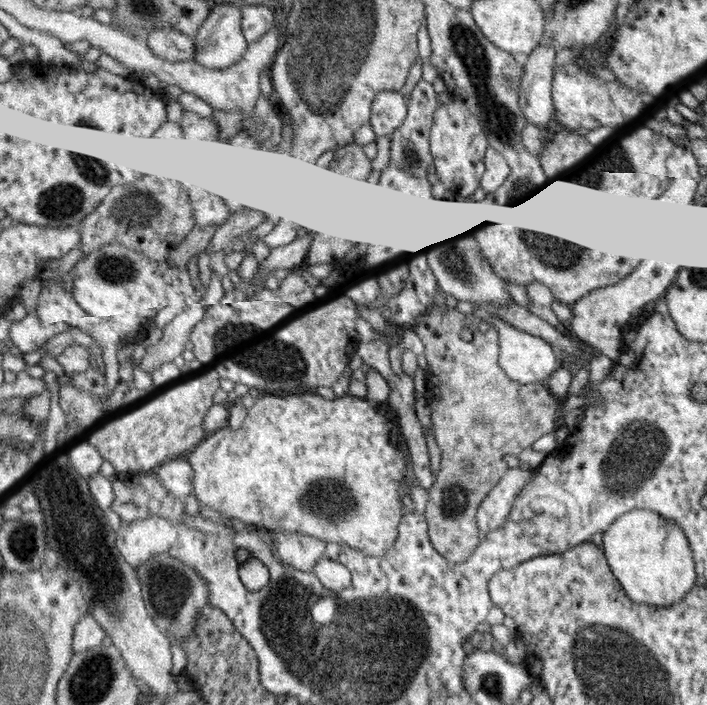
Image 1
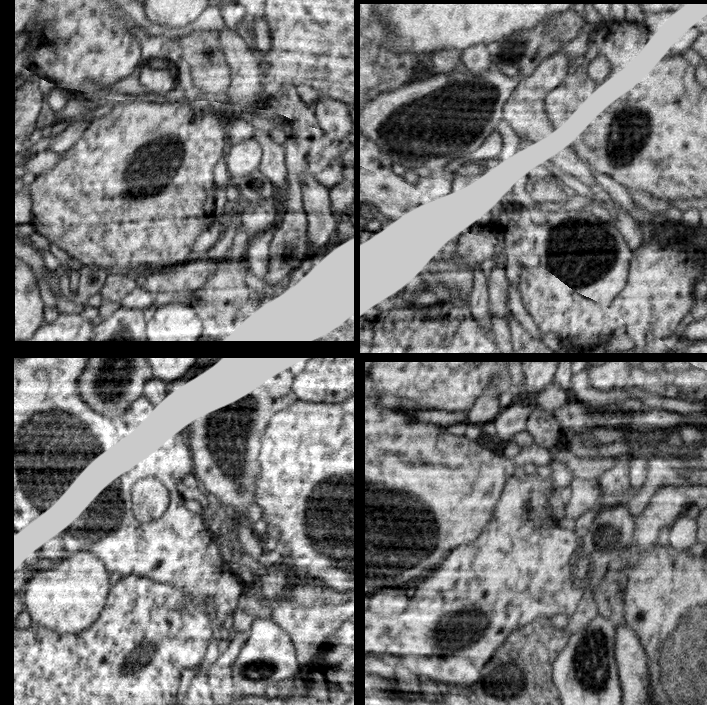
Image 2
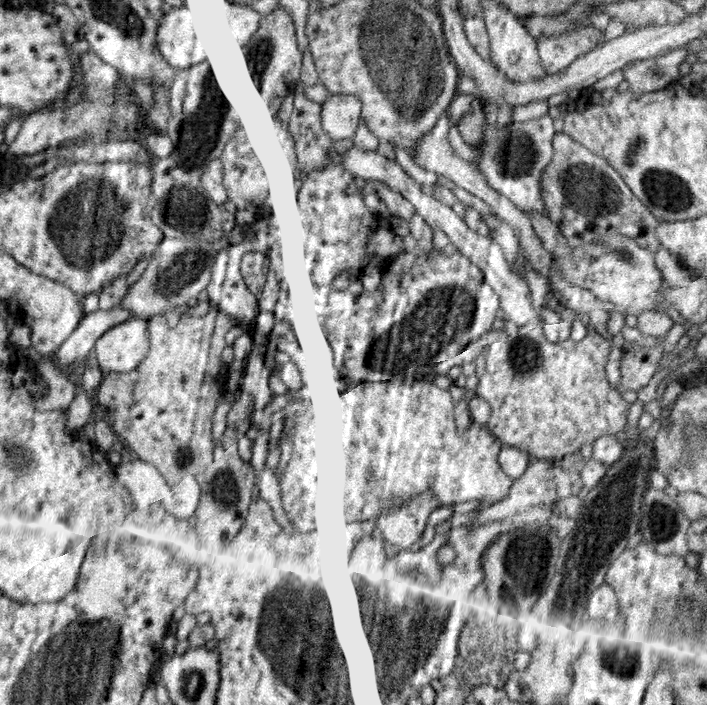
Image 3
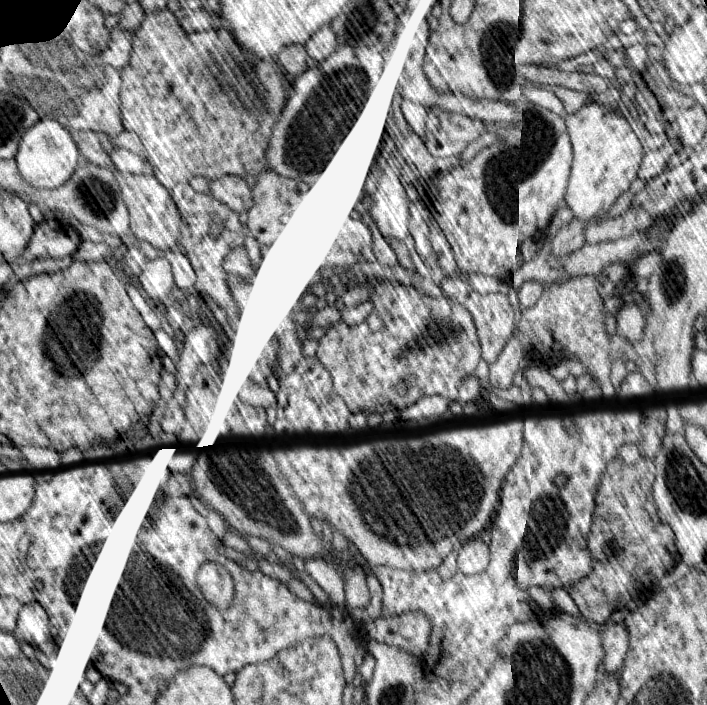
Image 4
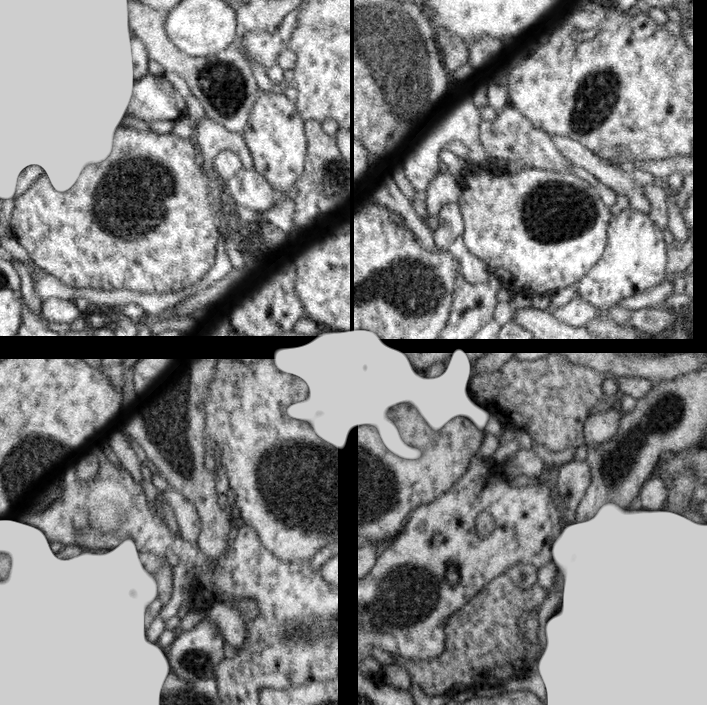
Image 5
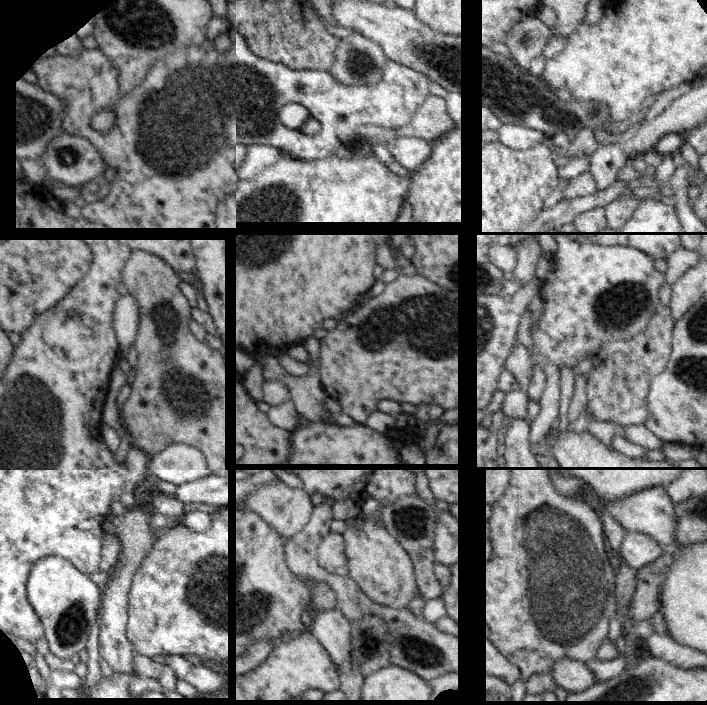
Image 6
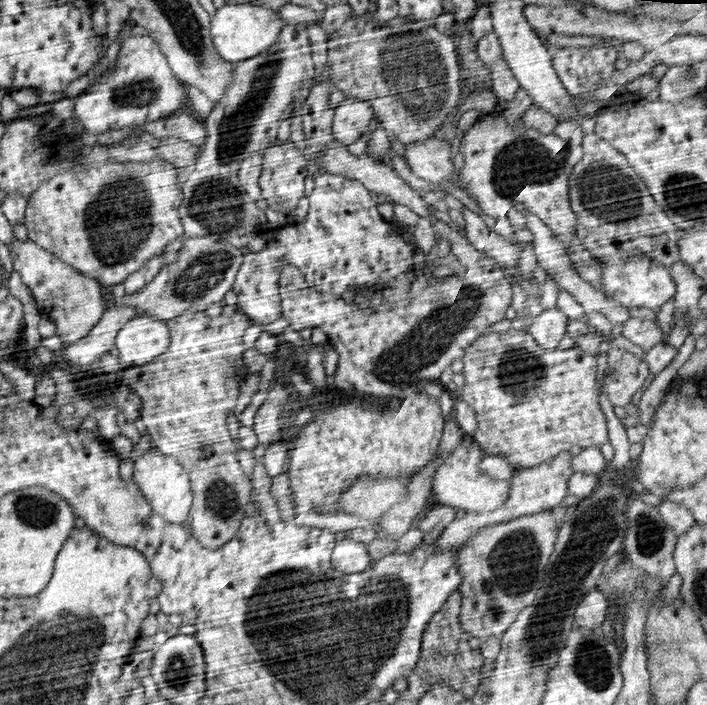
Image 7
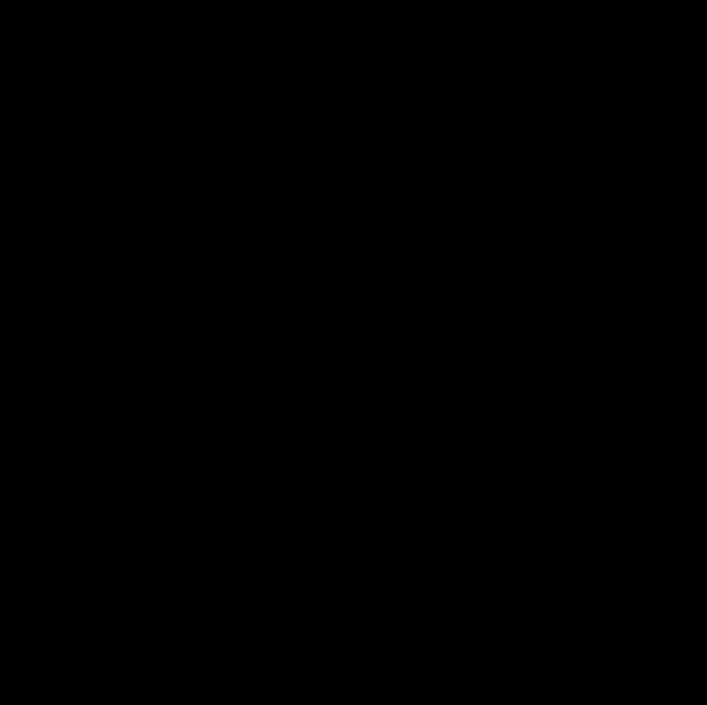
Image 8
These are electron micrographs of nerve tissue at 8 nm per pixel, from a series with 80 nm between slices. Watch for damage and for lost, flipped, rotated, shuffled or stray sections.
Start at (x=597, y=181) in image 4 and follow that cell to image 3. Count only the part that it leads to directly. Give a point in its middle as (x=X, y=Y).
(x=692, y=297)

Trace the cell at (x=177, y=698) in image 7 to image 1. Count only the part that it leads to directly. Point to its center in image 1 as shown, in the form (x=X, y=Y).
(x=494, y=683)

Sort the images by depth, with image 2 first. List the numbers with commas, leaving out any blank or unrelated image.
2, 4, 5, 6, 1, 3, 7

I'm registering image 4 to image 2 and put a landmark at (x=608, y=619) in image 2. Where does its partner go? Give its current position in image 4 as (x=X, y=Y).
(x=670, y=425)

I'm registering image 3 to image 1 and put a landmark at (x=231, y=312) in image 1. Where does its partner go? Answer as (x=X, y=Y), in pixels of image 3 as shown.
(x=458, y=274)

